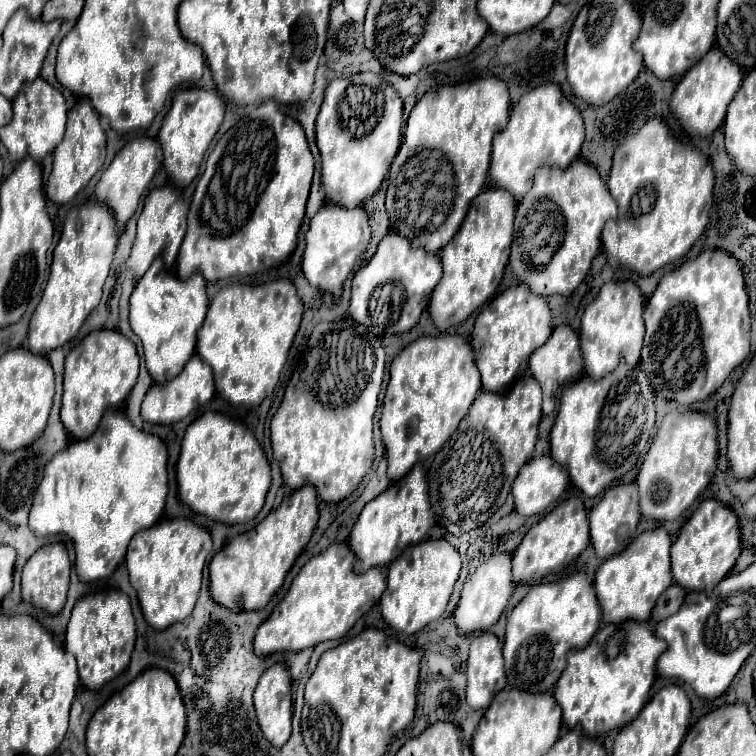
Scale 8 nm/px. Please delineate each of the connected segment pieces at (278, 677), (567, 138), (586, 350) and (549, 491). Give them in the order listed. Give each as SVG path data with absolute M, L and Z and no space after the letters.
M273 664L271 668L267 668L263 672L263 676L259 678L259 684L255 688L253 702L255 702L255 714L257 714L257 722L259 722L263 736L273 746L283 746L291 736L291 706L293 706L293 702L291 702L291 674L289 674L287 664Z
M541 84L519 98L511 110L507 128L495 136L489 168L491 182L521 200L531 190L533 174L539 166L567 168L579 156L583 136L585 128L581 112L563 98L555 84Z
M631 280L625 282L607 282L601 286L597 298L585 308L581 318L581 352L585 362L585 372L593 380L601 380L603 376L615 372L621 364L635 366L641 358L643 346L643 308L645 296L639 286Z
M551 456L533 458L519 470L513 482L511 494L515 498L515 510L523 516L541 514L565 492L567 484L567 470L555 464Z

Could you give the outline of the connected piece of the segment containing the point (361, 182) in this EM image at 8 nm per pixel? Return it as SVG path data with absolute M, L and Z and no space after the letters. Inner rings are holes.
M361 72L351 78L335 78L323 98L321 112L317 116L317 146L321 152L321 184L325 188L325 196L343 208L357 208L363 200L371 198L401 146L401 124L403 124L403 102L391 84L385 84L381 76L373 72ZM367 82L375 82L375 86L383 94L383 114L377 126L367 134L365 130L365 86Z

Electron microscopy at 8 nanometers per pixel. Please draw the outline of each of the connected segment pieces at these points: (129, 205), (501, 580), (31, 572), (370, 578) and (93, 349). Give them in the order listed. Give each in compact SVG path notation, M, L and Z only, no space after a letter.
M135 138L133 142L125 144L113 158L113 162L107 166L107 170L103 172L99 184L97 184L97 198L101 202L105 202L117 220L117 226L123 228L125 222L133 216L133 212L139 206L139 198L143 196L143 192L147 190L151 178L155 176L157 168L161 166L163 160L163 152L157 144L155 138Z
M497 552L487 562L483 562L463 586L459 606L453 612L459 632L469 634L469 632L485 630L485 628L493 626L499 620L499 616L505 612L513 590L515 590L515 584L511 580L511 554Z
M45 544L41 546L25 564L23 568L23 600L43 608L49 614L59 614L63 610L65 598L67 598L67 588L69 588L69 574L71 574L71 562L67 556L67 550L63 544Z
M331 544L321 554L313 556L295 576L287 596L275 606L271 616L259 626L255 634L255 652L259 656L303 650L325 640L343 638L349 628L375 606L385 590L383 568L375 566L367 572L355 572L357 558L349 544Z
M95 330L87 334L65 358L65 392L61 406L61 422L73 438L87 438L95 432L107 408L125 404L139 374L139 358L135 344L119 330Z

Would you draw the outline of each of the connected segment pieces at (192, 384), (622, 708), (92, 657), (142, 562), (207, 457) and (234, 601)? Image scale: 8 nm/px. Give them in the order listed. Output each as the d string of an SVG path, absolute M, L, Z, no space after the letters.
M193 354L191 360L185 364L183 372L175 380L167 384L153 384L149 388L141 406L141 416L145 422L151 424L173 424L195 412L199 406L207 404L213 398L213 394L215 394L215 382L211 366L205 364L197 354Z
M625 620L619 624L607 624L603 626L587 644L585 648L571 650L567 654L567 666L561 672L561 678L555 686L555 700L563 710L563 722L569 728L581 726L581 730L587 736L601 736L611 732L613 728L621 728L631 724L635 716L639 716L641 708L645 706L649 698L649 688L655 680L655 662L657 658L667 650L667 644L659 640L651 628L649 622L637 622L637 620Z
M103 590L83 596L73 612L65 634L65 650L73 652L79 664L81 682L97 690L117 674L121 674L131 660L135 646L135 618L131 614L129 596L119 590Z
M189 518L159 520L149 530L141 530L131 538L125 564L149 626L165 630L191 614L201 590L201 572L209 550L211 534Z
M219 412L199 416L185 432L177 462L179 498L195 512L223 524L253 520L271 488L271 470L255 434Z
M303 486L291 496L283 498L281 506L271 510L271 514L247 536L239 534L225 548L221 548L209 564L211 598L233 612L263 610L269 598L281 588L285 574L313 536L313 528L319 518L317 506L319 500L315 488Z

